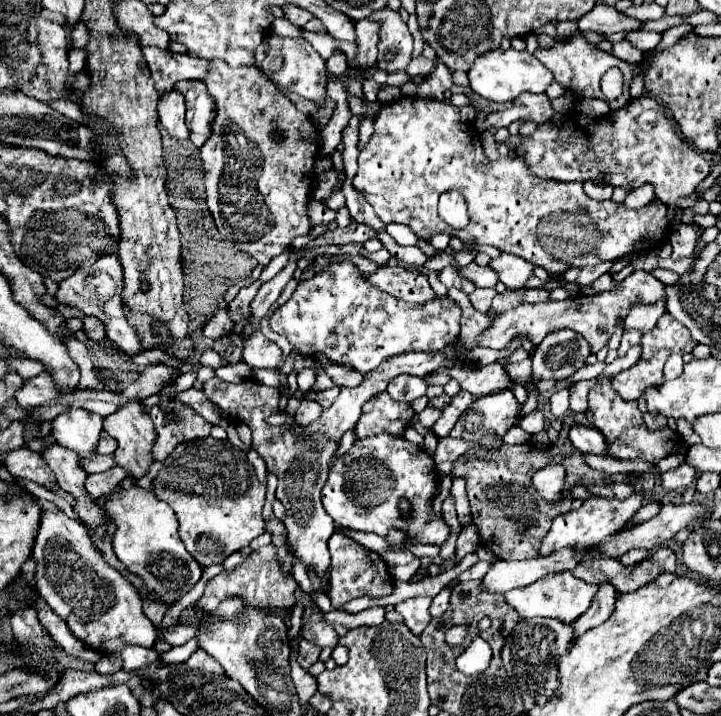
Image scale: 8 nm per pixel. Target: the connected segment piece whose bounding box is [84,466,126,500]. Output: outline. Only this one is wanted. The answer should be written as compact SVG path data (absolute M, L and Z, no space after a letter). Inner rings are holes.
M114 466L110 470L102 472L102 474L90 474L86 478L84 486L86 486L86 492L96 500L96 498L106 496L108 492L112 492L124 476L126 476L126 470L122 466Z

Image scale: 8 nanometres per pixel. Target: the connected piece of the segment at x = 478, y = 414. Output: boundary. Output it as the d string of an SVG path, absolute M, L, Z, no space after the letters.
M500 390L482 396L470 404L470 408L458 418L452 438L464 438L468 442L482 440L488 432L504 438L504 434L516 424L520 416L520 406L510 390Z

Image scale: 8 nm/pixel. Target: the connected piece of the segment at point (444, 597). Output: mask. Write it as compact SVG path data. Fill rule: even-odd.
M448 587L434 597L429 609L432 618L439 618L448 609L450 595Z

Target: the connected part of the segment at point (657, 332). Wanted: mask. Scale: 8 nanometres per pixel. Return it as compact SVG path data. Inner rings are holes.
M668 310L662 314L662 318L658 320L658 324L654 326L652 332L648 332L642 340L642 354L640 354L640 360L630 368L630 370L624 370L620 374L616 374L610 382L612 382L612 388L620 394L622 400L638 400L644 392L646 386L652 386L652 384L662 384L664 380L664 364L668 360L670 354L690 354L694 348L698 346L698 342L690 336L690 330L686 330L686 326L682 322L678 322Z

